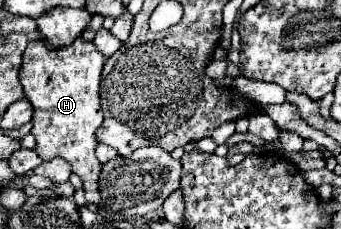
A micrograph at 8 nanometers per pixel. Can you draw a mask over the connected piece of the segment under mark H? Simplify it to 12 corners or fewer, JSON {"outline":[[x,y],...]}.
{"outline":[[83,37],[23,53],[35,151],[99,203],[105,57]]}

